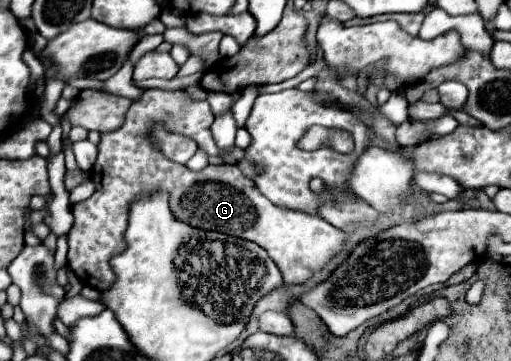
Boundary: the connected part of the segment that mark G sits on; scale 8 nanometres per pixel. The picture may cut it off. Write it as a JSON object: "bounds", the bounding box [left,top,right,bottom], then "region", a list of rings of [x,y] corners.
{"bounds":[67,89,345,291],"region":[[[145,89],[143,95],[131,103],[123,125],[111,133],[101,133],[99,155],[91,169],[91,179],[97,191],[91,195],[91,199],[71,207],[75,223],[67,233],[67,261],[83,285],[95,287],[99,291],[109,289],[115,279],[109,259],[125,249],[123,233],[127,229],[129,203],[139,193],[159,189],[171,193],[171,209],[177,219],[193,227],[237,235],[261,245],[281,269],[285,283],[307,281],[313,271],[321,269],[331,259],[331,255],[341,249],[341,243],[345,241],[341,229],[329,225],[319,215],[297,213],[295,209],[283,209],[271,203],[237,167],[207,165],[203,171],[191,171],[185,165],[165,159],[147,139],[147,129],[151,123],[163,121],[167,129],[195,139],[199,147],[213,157],[213,149],[217,147],[209,137],[209,123],[213,123],[213,119],[215,117],[209,103],[193,101],[185,91]]]}

